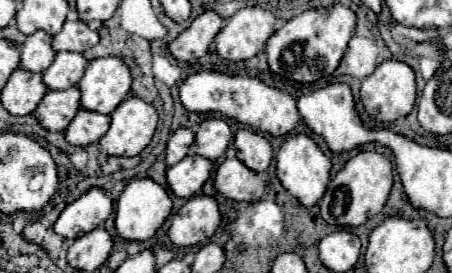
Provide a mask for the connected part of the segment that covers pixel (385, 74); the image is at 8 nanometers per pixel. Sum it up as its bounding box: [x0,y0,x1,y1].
[360,61,416,123]

